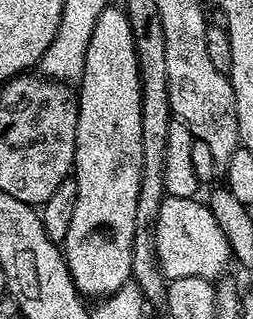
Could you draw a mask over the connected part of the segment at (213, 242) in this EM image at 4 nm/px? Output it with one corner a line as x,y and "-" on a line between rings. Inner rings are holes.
165,196
156,216
154,236
160,270
168,281
198,275
202,279
215,282
216,276
230,265
232,249
228,246
226,235
222,233
222,227
218,227
207,204
196,197

